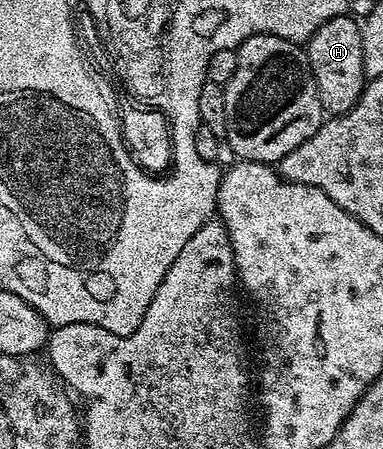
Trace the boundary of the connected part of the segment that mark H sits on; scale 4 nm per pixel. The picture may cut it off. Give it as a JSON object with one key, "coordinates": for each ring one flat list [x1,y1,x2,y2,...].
{"coordinates":[[355,16,335,17,322,23,322,27,318,27,318,31,314,31,314,35,306,43,310,71,318,83,320,102,329,114,347,113,356,106,357,99,364,92,366,78,362,59,361,28,361,22]]}

